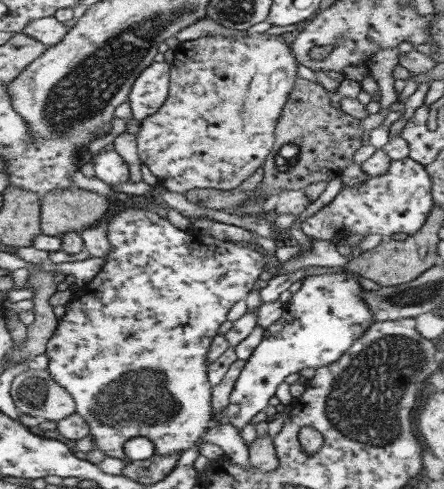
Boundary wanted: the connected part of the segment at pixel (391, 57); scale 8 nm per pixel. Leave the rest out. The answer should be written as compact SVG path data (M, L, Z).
M379 47L377 53L370 58L371 61L368 63L369 73L380 89L381 107L379 111L391 107L391 104L397 100L392 71L398 64L399 53L398 47L393 47L393 49L381 49Z

